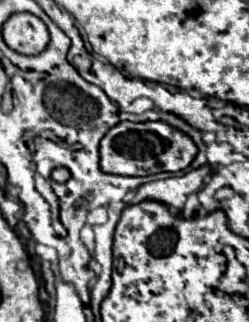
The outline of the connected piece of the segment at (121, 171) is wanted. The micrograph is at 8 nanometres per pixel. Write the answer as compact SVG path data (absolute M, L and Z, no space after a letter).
M119 122L99 144L99 166L107 174L119 176L149 176L159 172L185 170L197 154L197 146L187 134L171 128L165 122Z

